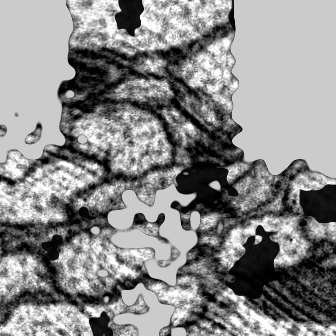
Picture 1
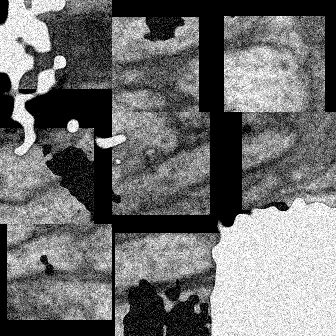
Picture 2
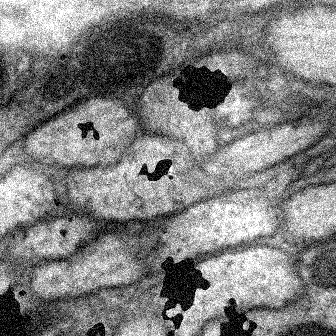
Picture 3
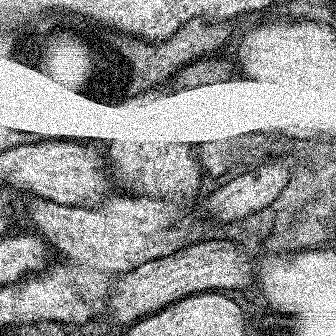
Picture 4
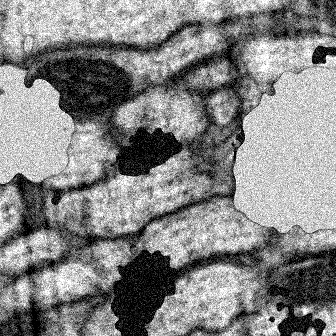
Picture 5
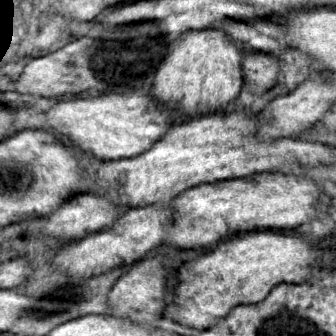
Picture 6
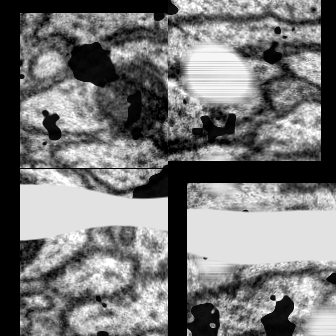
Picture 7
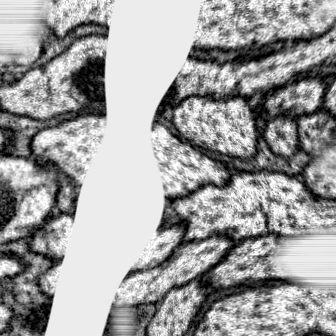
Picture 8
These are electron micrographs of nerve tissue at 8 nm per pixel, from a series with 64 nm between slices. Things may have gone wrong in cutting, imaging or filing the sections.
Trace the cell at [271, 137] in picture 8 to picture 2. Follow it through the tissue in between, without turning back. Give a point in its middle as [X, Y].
[189, 113]

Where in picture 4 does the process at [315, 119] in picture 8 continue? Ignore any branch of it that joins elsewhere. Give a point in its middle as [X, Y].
[257, 149]

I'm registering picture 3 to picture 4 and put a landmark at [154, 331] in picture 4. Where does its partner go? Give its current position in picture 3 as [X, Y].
[215, 272]

